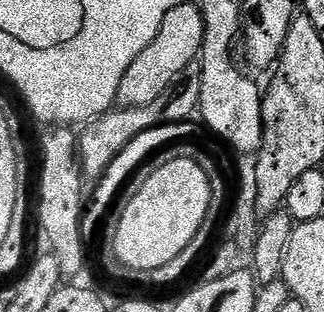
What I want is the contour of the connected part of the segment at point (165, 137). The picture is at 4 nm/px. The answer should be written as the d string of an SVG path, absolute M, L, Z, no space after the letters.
M192 122L159 124L156 128L138 134L138 138L134 138L134 142L130 142L130 146L126 146L126 150L118 154L118 158L114 158L112 165L104 171L95 185L96 197L93 200L91 197L80 222L81 238L89 253L104 252L107 248L109 251L126 206L130 206L134 194L142 190L143 185L137 185L137 177L141 172L150 166L153 167L156 159L160 159L166 152L176 151L176 148L196 148L197 151L206 148L205 141L200 138L201 129L196 129L194 125Z

